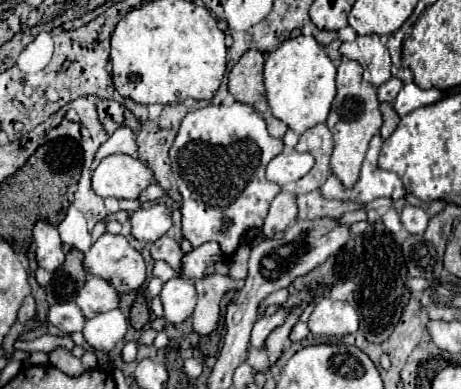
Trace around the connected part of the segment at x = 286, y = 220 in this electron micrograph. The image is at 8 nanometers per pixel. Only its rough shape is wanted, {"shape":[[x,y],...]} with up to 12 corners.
{"shape":[[280,192],[262,224],[272,238],[296,220],[296,194]]}

